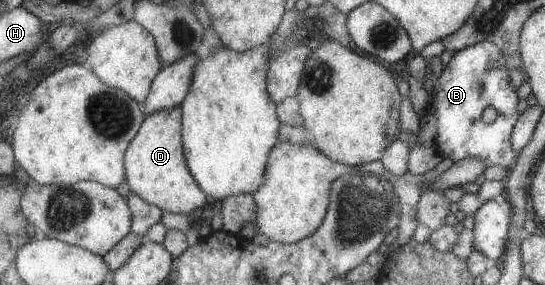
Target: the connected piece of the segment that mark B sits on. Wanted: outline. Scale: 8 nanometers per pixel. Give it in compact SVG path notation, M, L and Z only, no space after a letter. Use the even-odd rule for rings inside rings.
M481 41L455 51L442 68L442 73L435 82L435 100L433 103L431 98L430 104L437 117L433 145L438 150L438 158L448 158L455 162L465 157L479 157L486 162L487 167L497 165L505 169L514 164L518 152L511 148L510 134L519 116L519 96L509 84L509 70L503 62L504 52L498 46ZM491 60L500 65L489 70ZM487 106L492 106L498 115L491 124L481 121L481 112Z

